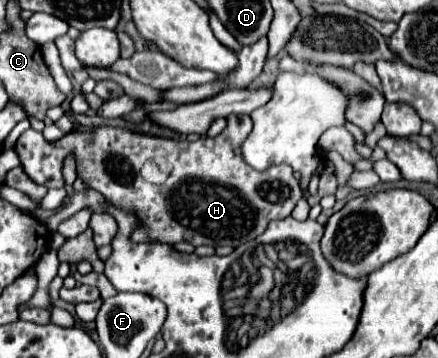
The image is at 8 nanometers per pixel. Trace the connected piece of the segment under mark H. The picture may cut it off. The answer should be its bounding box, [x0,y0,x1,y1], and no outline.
[17,118,301,246]

